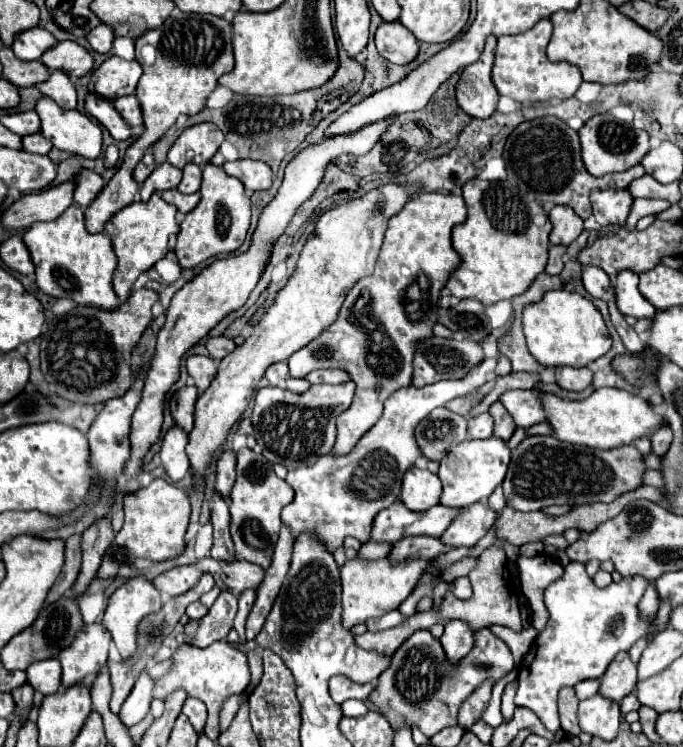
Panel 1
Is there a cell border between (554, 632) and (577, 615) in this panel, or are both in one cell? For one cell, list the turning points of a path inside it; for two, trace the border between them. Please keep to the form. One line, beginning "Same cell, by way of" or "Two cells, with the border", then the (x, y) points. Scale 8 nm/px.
Same cell, by way of (566, 626)

